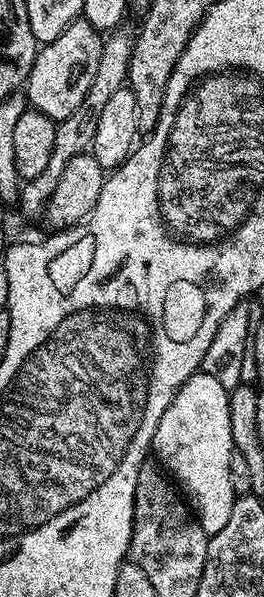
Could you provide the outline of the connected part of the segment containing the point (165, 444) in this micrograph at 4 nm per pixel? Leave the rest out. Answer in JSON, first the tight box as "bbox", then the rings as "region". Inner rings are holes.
{"bbox":[151,369,237,537],"region":[[[200,369],[181,385],[181,389],[177,389],[169,409],[161,413],[161,425],[157,425],[153,433],[151,451],[162,470],[189,500],[195,518],[208,537],[220,533],[228,524],[229,513],[237,498],[229,477],[229,457],[234,450],[229,393],[217,377],[209,377],[209,373]]]}

